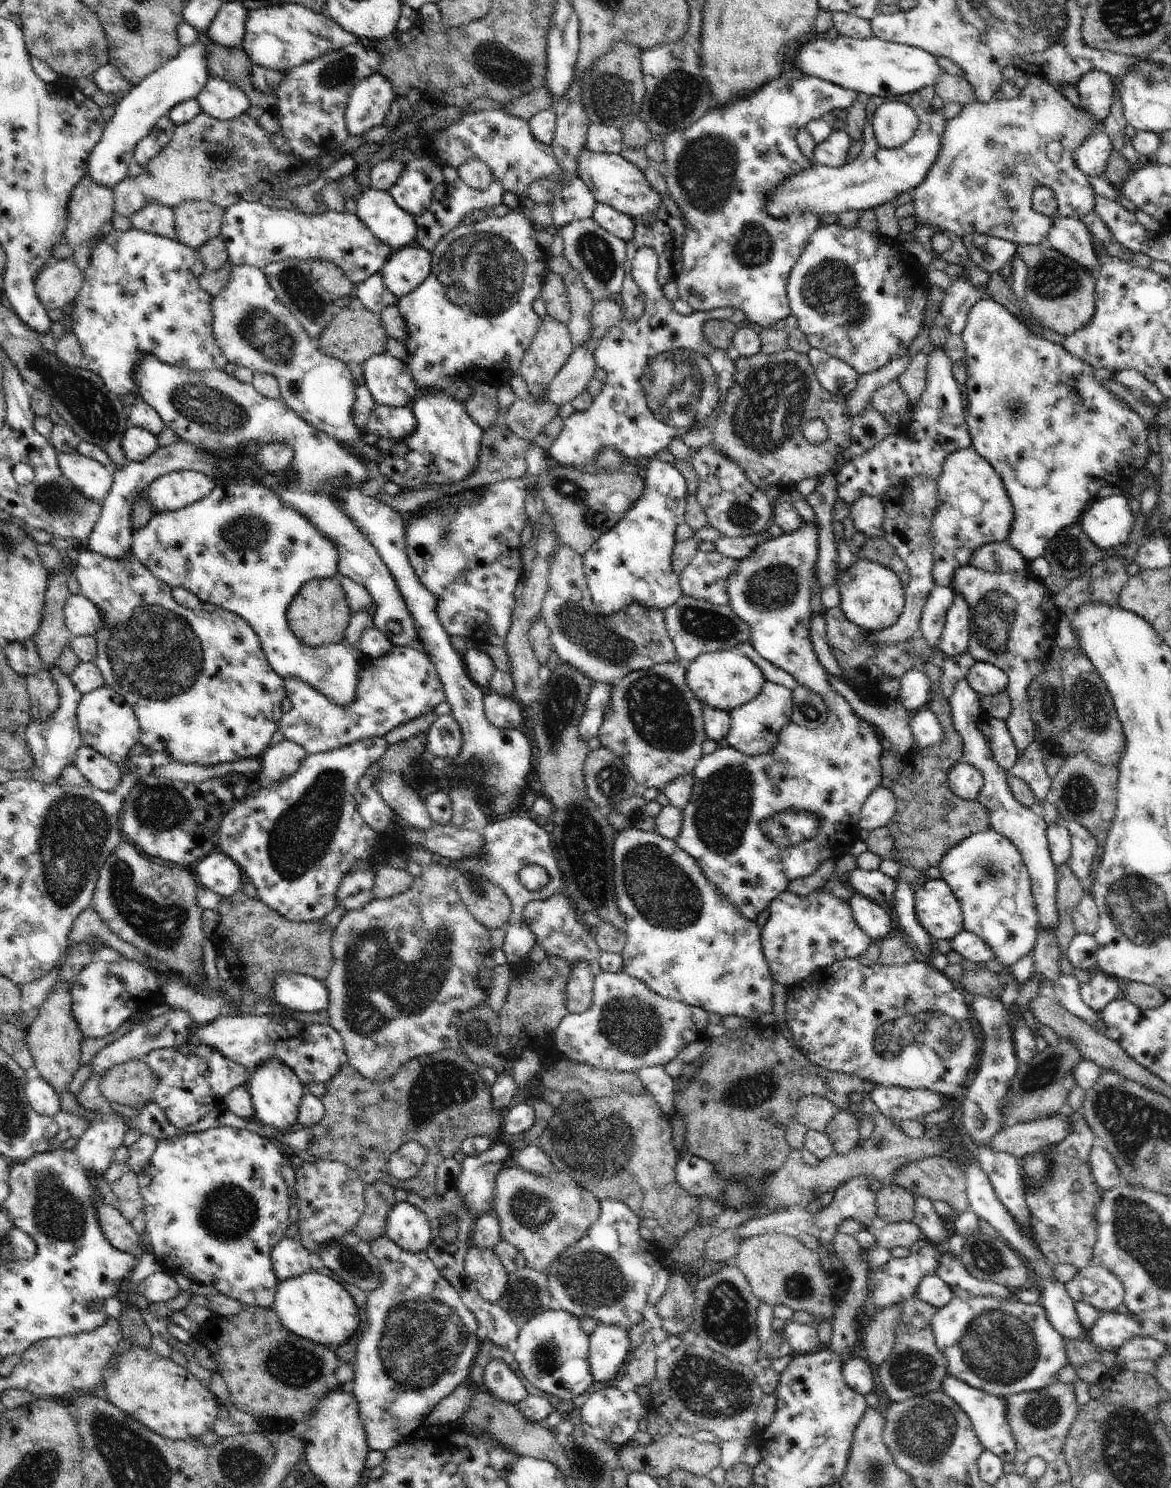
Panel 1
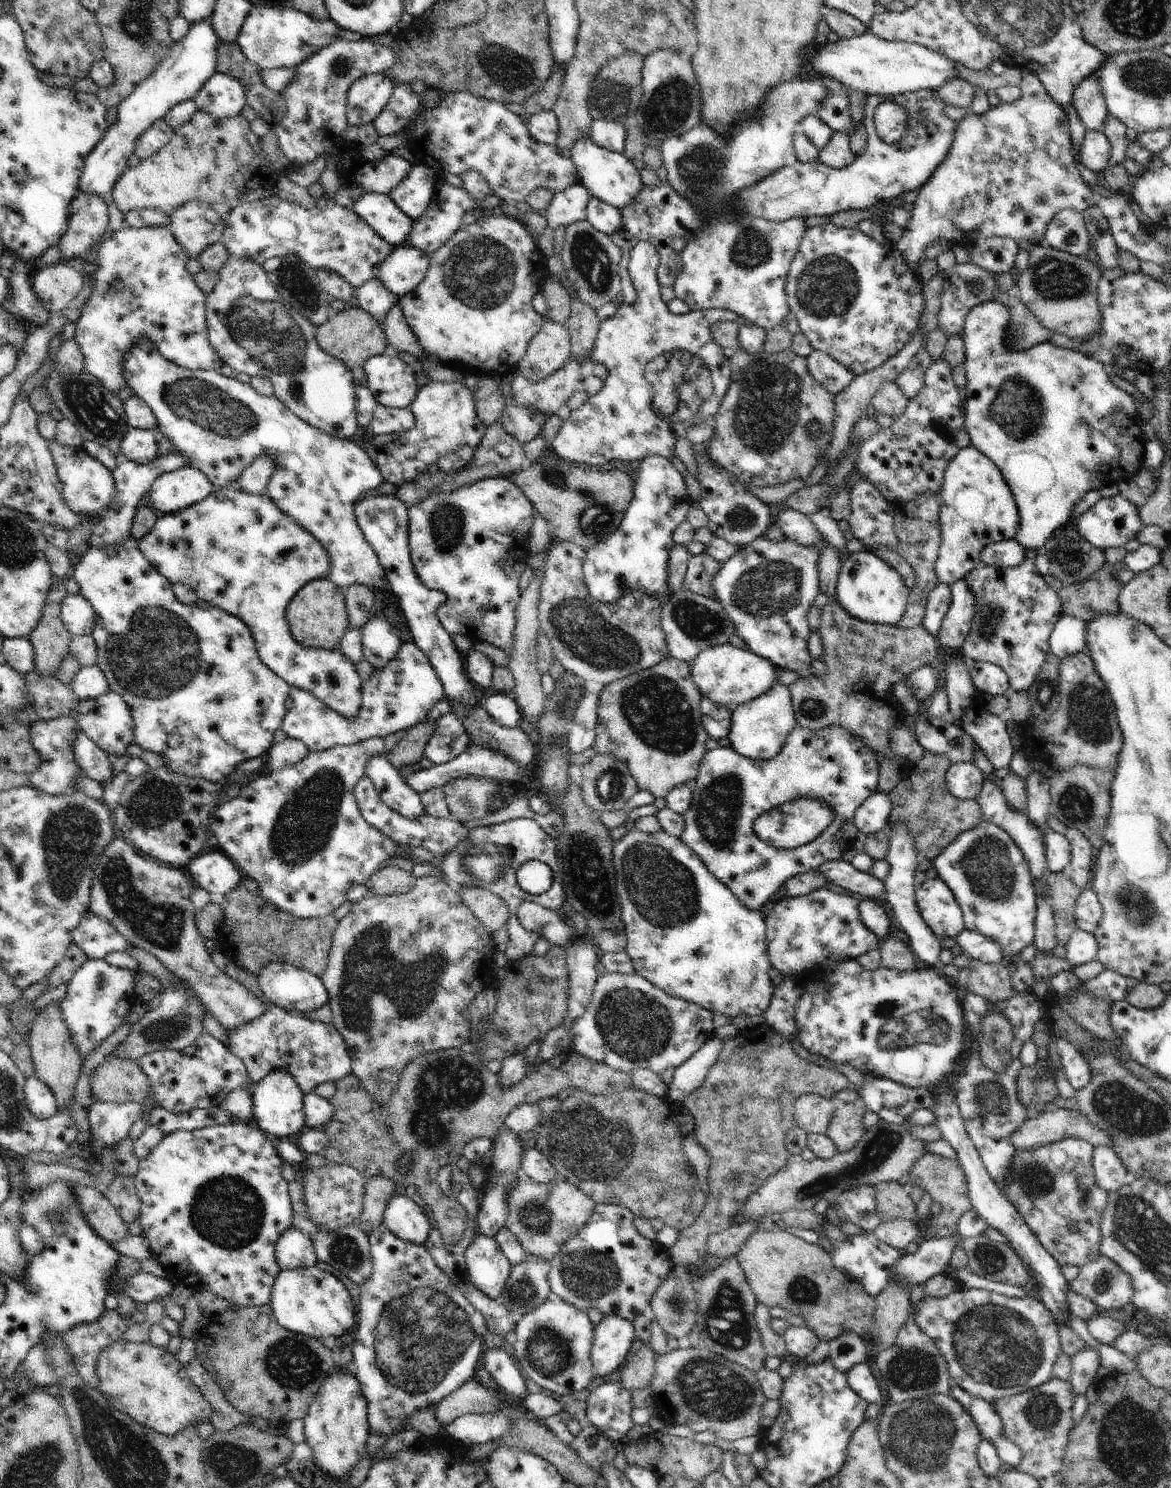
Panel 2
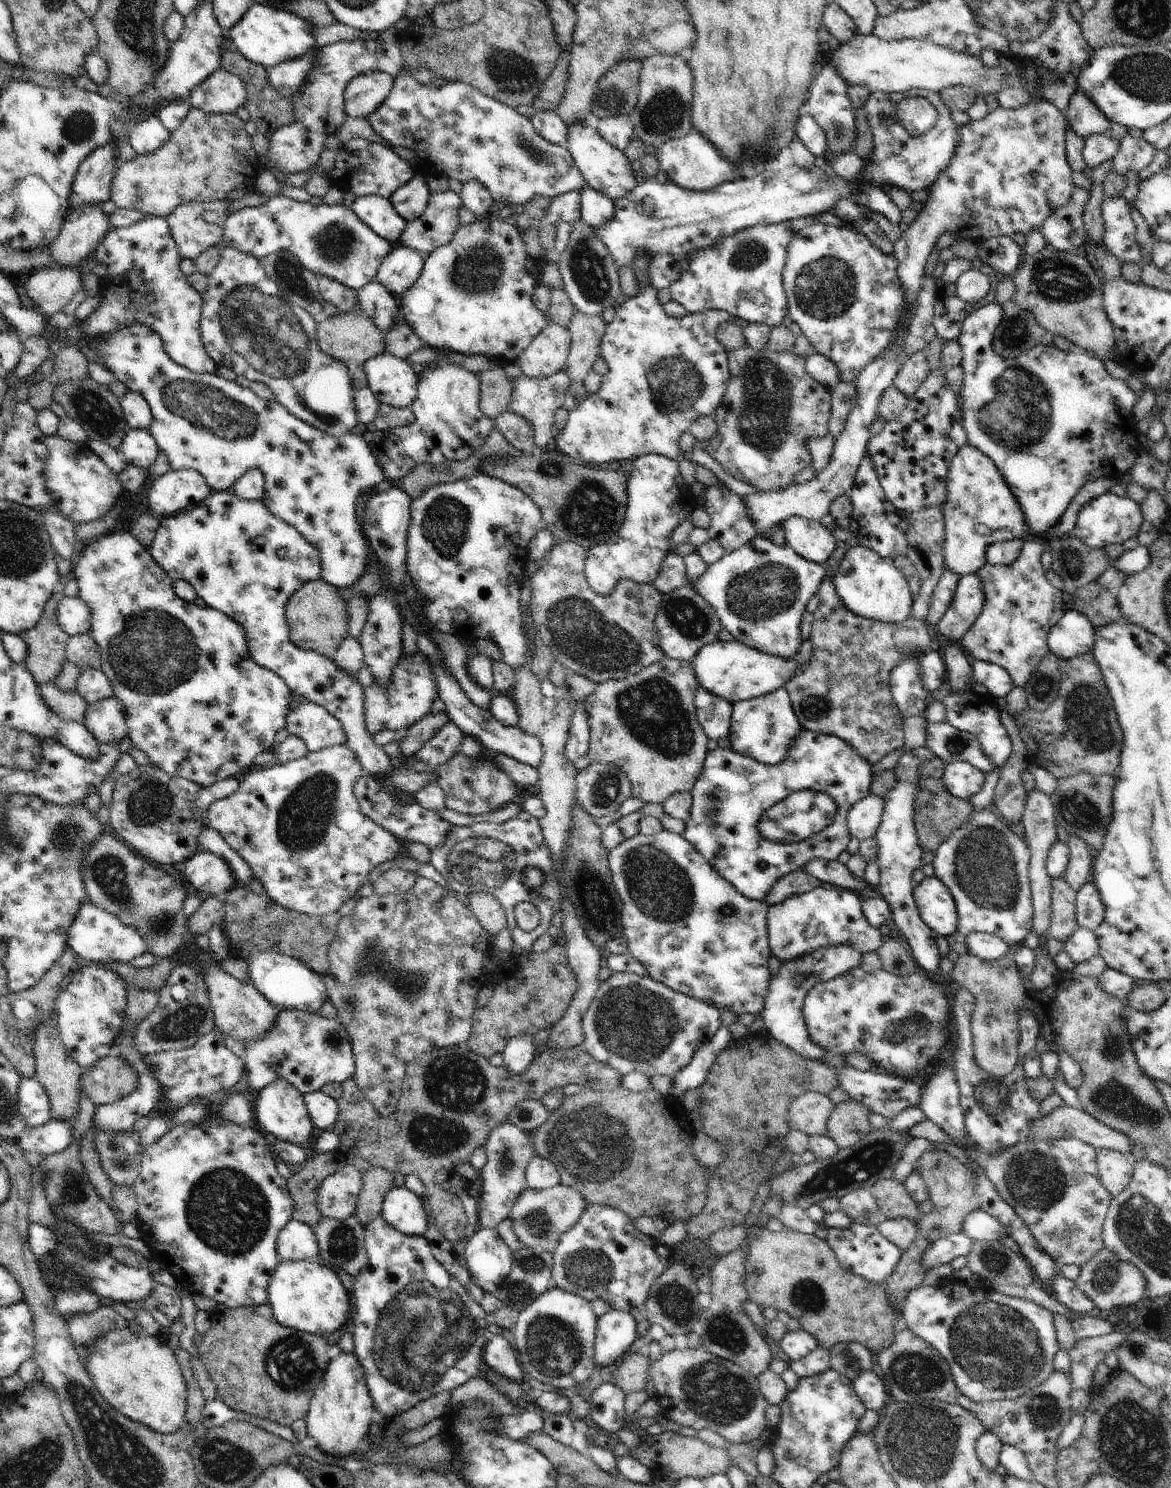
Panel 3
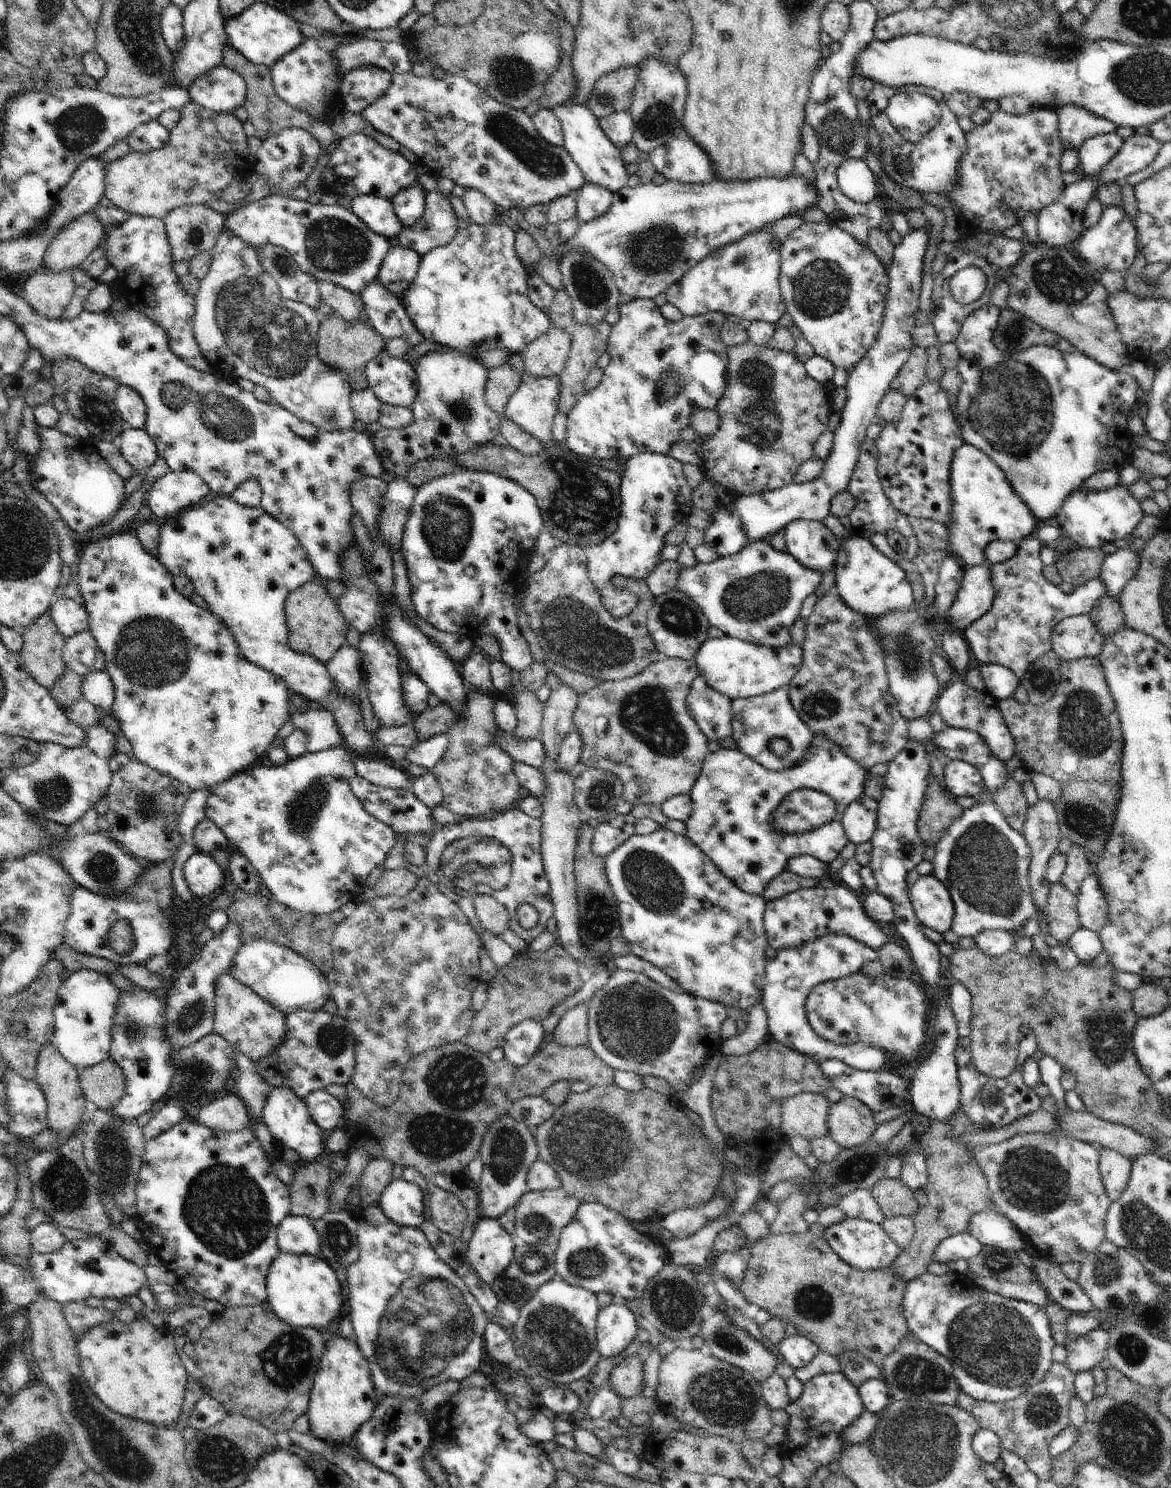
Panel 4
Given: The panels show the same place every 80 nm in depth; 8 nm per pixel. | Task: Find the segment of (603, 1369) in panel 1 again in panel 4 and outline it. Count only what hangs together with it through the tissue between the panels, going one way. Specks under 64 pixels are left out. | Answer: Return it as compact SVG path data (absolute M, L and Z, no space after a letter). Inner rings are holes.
M621 1301L600 1308L597 1316L596 1348L600 1359L609 1359L624 1352L638 1332L636 1318Z

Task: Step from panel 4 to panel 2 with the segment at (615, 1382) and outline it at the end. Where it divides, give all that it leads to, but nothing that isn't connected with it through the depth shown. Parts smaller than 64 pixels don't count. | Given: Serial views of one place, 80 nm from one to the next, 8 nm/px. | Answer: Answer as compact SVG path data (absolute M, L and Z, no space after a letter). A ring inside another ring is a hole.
M650 1344L631 1353L620 1374L620 1386L633 1391L634 1388L648 1387L655 1373L655 1362L658 1356Z

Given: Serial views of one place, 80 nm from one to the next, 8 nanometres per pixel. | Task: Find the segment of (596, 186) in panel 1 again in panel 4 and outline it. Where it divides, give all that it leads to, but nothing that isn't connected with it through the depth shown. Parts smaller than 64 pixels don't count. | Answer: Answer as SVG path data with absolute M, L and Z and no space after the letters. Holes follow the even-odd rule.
M566 103L554 108L557 117L560 119L563 128L563 147L570 153L572 160L583 172L588 183L599 184L610 192L621 191L628 184L630 177L627 171L627 164L618 150L604 131L600 128L599 118L586 105L572 105Z

